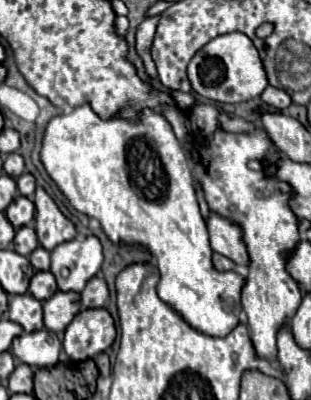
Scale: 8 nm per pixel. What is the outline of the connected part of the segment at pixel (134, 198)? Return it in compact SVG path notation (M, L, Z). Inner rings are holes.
M90 104L76 106L70 114L60 114L48 122L40 160L64 198L80 214L96 218L112 244L142 246L156 258L156 268L160 272L156 290L160 300L176 310L194 330L222 338L240 324L240 298L246 276L234 270L220 272L214 268L208 230L198 210L190 160L186 158L182 142L174 136L172 126L160 112L142 108L136 120L118 116L102 120Z

